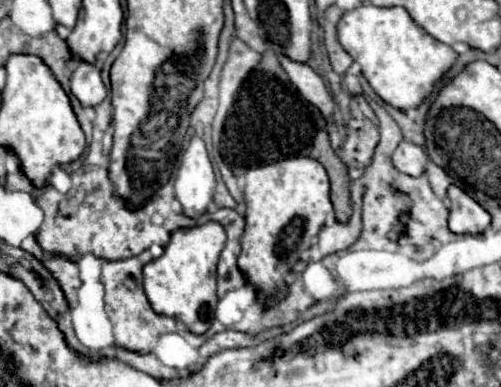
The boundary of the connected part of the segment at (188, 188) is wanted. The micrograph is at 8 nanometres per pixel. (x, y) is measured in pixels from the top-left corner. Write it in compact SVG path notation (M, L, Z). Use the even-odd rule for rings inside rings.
M193 133L181 155L181 167L175 179L175 197L181 201L185 215L199 217L211 205L213 193L215 173L205 141Z

